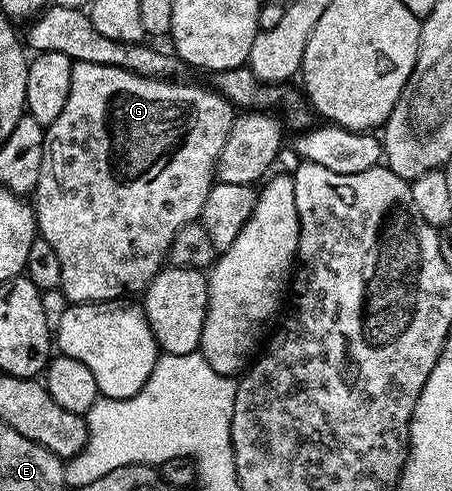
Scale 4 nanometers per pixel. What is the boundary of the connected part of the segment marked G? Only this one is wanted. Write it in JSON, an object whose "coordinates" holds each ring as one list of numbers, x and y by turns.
{"coordinates":[[74,62,71,68,71,92,67,92,67,104,63,104,63,112,59,112,59,117,45,131,43,168,39,172,39,184,31,202,37,216,38,235,45,238,47,244,55,248,55,256,59,256,59,268,63,272,59,289,64,292,65,299,69,303,106,302,112,298,140,295,166,265,169,249,173,247,179,228,200,219,203,202,207,200,207,192,215,181,217,160,223,152,223,144,227,144,227,136,233,127,235,107,223,95,218,94,216,89,208,85,192,86,185,81,145,78,121,67]]}

